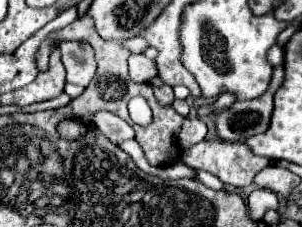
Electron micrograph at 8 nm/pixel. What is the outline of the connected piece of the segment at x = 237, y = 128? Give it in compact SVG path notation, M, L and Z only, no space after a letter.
M283 67L273 69L273 79L265 95L251 101L235 101L231 107L215 113L217 137L223 141L239 141L257 135L269 127L273 111L273 95L283 81Z

